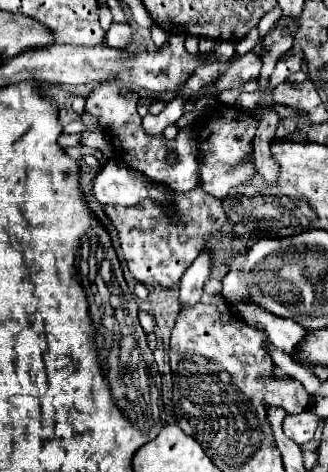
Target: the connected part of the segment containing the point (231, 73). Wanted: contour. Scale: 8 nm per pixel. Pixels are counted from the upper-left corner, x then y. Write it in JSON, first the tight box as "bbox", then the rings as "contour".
{"bbox":[219,52,261,88],"contour":[[[249,52],[243,56],[235,56],[233,64],[219,78],[219,82],[223,82],[225,88],[241,88],[245,80],[257,78],[259,72],[261,72],[261,58],[255,52]]]}

